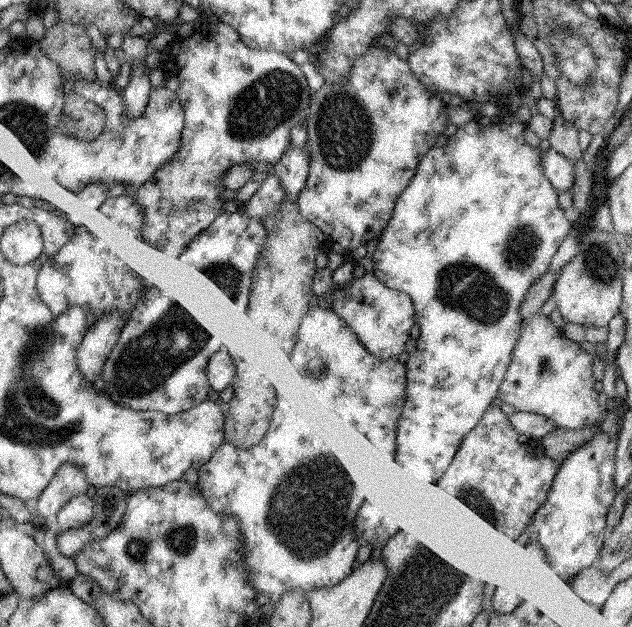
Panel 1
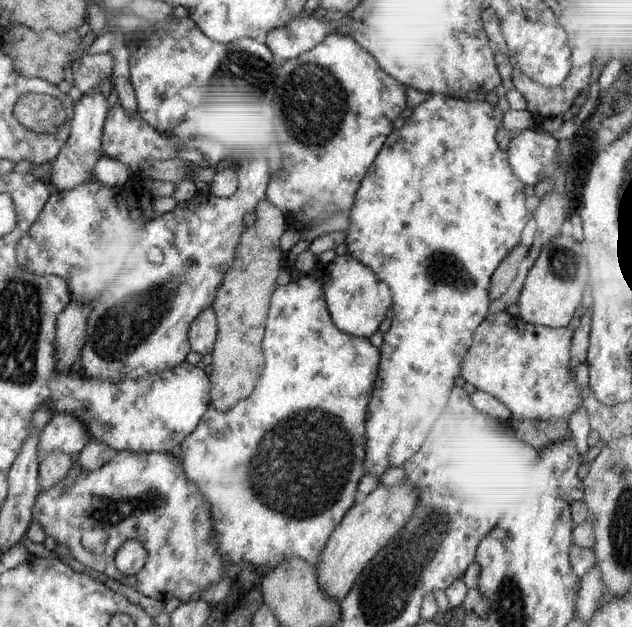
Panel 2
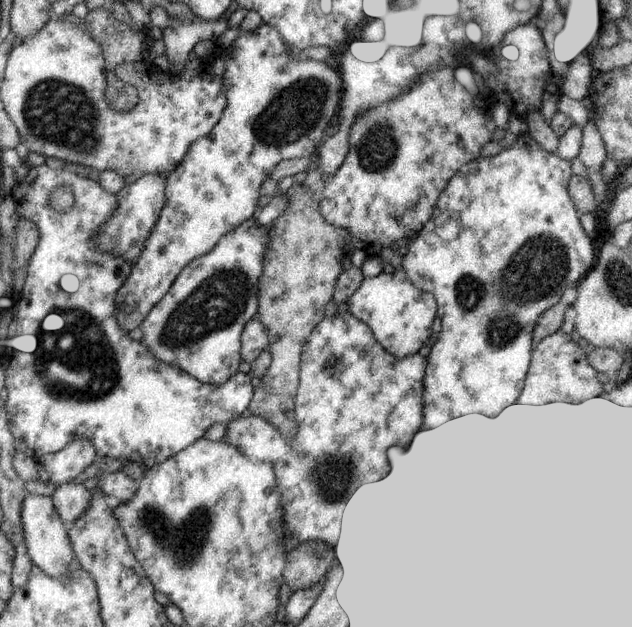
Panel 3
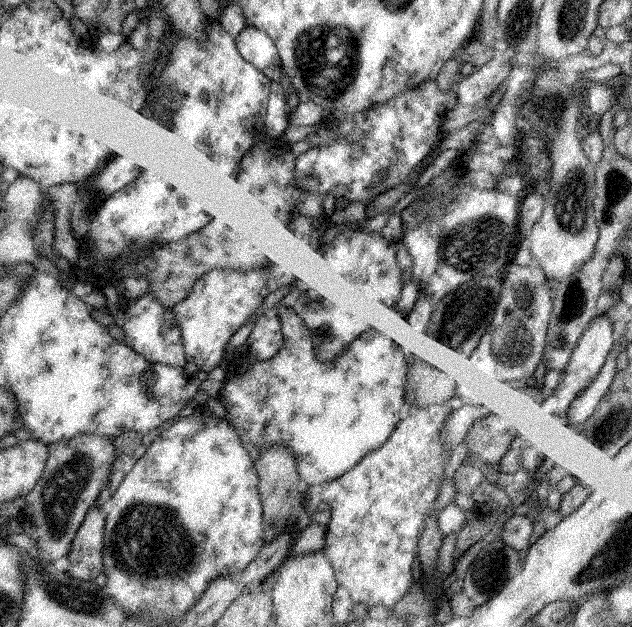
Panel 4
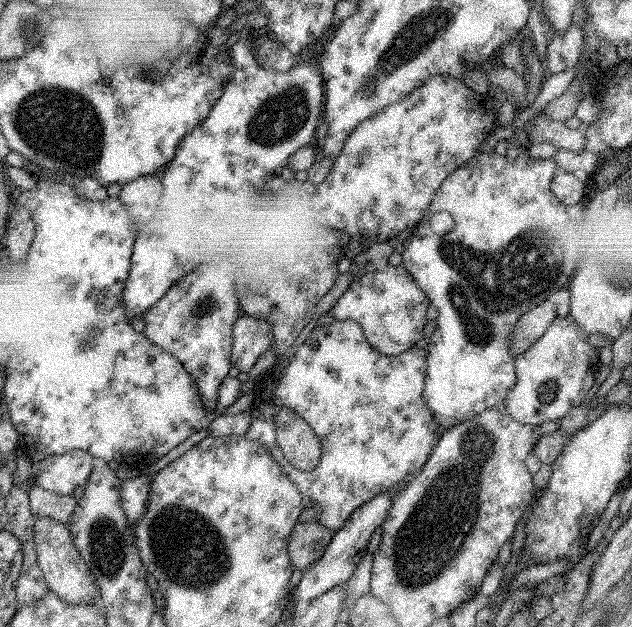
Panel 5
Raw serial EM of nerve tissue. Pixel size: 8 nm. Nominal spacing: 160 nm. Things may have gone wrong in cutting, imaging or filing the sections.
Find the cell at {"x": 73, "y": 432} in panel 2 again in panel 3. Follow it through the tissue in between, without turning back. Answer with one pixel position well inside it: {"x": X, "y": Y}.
{"x": 64, "y": 468}

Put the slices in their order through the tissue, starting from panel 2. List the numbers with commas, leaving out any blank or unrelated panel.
2, 1, 3, 5, 4

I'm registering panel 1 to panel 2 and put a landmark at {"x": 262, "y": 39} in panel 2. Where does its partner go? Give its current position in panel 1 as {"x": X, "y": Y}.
{"x": 296, "y": 51}

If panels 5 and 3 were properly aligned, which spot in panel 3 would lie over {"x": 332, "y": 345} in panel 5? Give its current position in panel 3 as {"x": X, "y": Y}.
{"x": 339, "y": 348}

